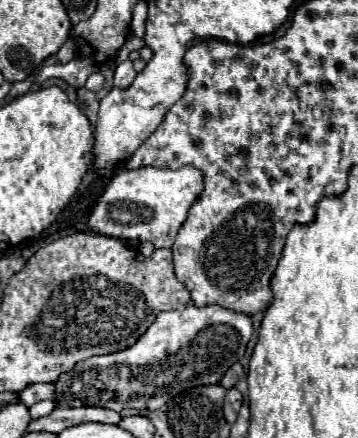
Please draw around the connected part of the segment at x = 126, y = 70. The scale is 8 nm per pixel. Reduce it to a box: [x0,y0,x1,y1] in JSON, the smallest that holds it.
[114,59,136,89]

